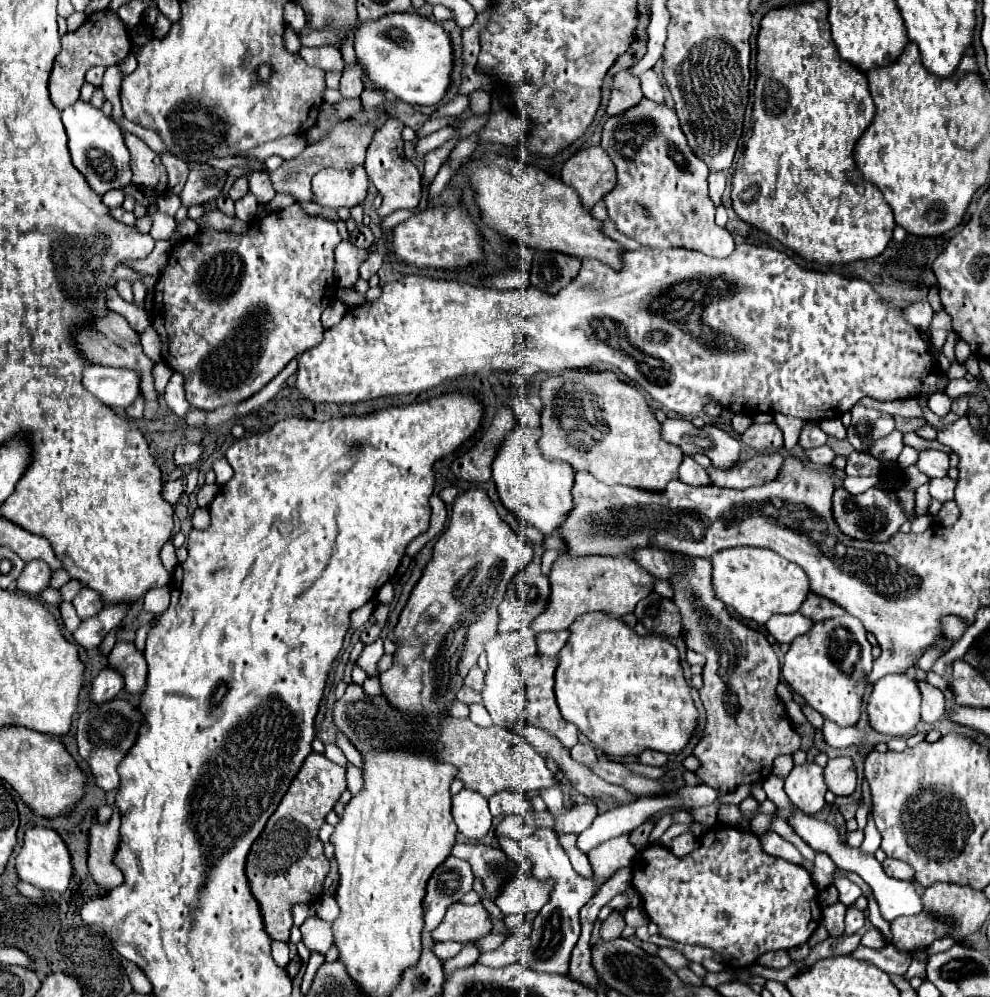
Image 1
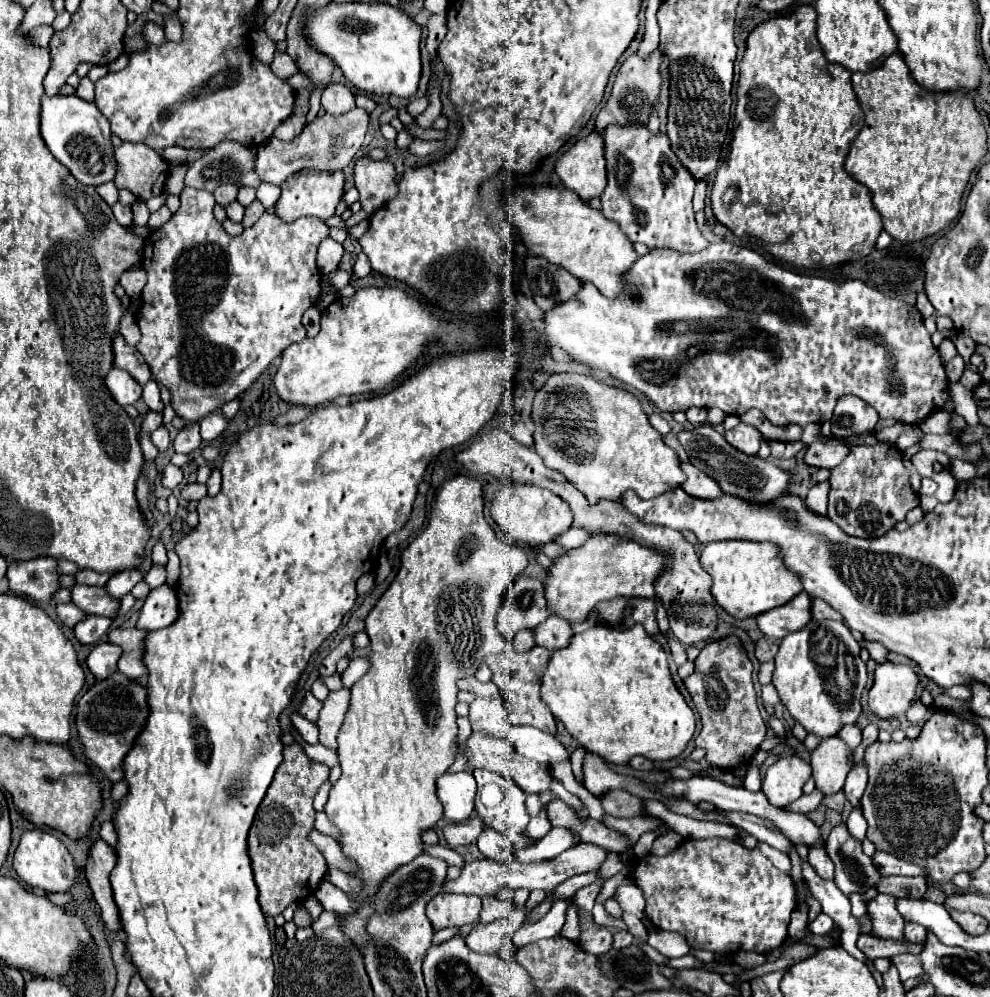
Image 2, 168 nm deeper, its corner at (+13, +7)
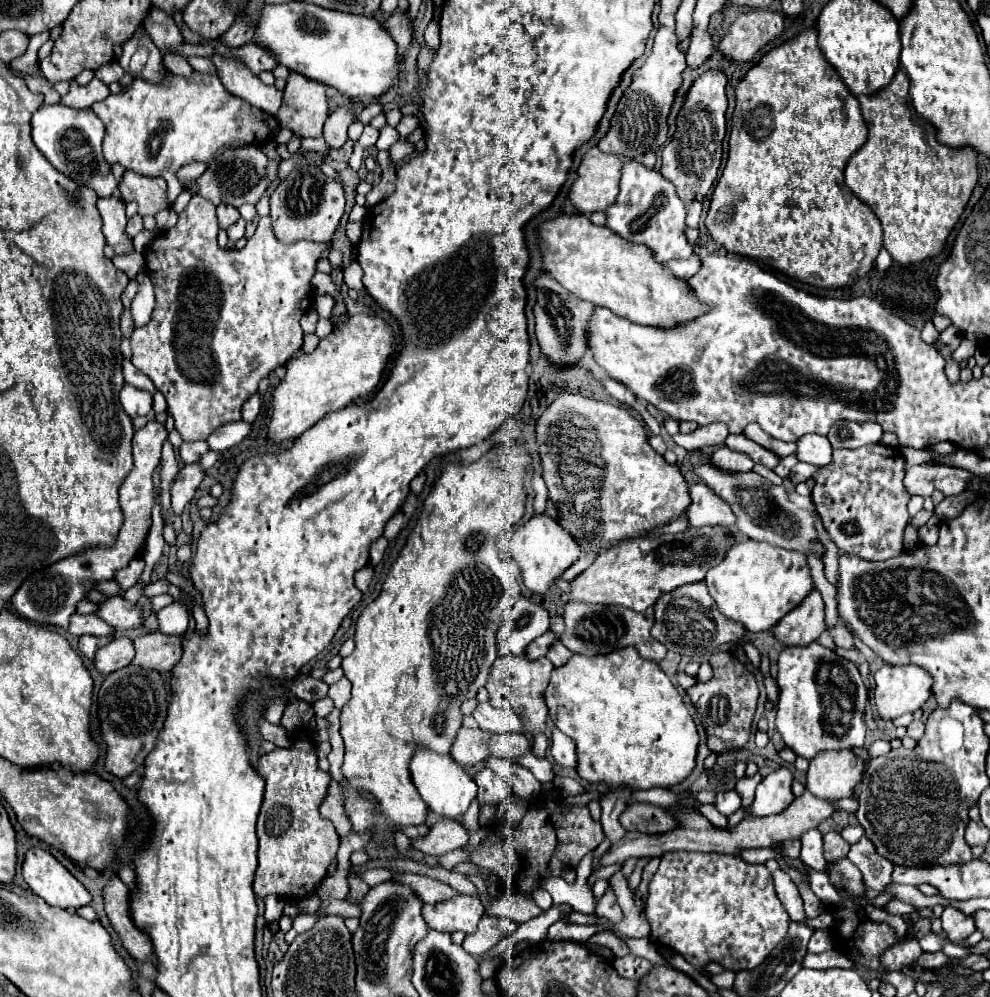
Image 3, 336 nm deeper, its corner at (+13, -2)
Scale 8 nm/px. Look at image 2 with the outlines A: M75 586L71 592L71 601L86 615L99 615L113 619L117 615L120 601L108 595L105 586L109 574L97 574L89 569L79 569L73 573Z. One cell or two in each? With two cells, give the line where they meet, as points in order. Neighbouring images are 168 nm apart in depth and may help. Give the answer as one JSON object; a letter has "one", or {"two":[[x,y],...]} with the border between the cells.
{"A":{"two":[[76,584],[93,584],[104,587]]}}

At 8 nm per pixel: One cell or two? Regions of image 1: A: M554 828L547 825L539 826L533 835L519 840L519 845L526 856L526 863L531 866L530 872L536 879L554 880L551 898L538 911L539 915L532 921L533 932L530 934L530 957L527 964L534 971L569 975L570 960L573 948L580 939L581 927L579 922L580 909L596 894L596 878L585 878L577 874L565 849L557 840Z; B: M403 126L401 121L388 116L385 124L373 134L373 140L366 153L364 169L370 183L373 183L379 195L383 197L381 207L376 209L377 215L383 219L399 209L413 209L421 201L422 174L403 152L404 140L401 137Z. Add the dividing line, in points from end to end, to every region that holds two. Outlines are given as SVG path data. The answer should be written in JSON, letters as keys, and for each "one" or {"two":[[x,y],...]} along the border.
{"A":"one","B":"one"}

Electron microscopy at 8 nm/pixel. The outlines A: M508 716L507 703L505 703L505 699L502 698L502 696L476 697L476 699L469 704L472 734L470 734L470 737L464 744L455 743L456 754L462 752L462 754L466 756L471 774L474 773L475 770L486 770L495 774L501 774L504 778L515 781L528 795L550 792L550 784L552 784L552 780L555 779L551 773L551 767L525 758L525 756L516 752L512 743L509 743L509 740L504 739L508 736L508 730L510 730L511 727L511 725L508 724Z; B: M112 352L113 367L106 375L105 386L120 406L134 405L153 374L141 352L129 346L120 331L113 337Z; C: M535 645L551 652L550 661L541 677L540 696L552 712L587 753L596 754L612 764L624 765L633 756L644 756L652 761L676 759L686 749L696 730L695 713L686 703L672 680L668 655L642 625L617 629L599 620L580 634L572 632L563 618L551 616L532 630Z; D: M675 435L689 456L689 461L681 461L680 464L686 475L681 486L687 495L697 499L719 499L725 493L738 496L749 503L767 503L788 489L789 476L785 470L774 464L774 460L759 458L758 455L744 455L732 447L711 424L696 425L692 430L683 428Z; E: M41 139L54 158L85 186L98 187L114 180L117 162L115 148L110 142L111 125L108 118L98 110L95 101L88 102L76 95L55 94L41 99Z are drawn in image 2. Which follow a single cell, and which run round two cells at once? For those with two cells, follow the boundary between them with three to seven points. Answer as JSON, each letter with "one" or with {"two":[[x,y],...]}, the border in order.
{"A":{"two":[[473,731],[484,730],[491,735],[503,738]]},"B":{"two":[[113,367],[120,367],[127,371],[142,387]]},"C":{"two":[[573,633],[566,645],[555,649],[551,653]]},"D":{"two":[[688,461],[701,471],[707,473],[723,492]]},"E":"one"}

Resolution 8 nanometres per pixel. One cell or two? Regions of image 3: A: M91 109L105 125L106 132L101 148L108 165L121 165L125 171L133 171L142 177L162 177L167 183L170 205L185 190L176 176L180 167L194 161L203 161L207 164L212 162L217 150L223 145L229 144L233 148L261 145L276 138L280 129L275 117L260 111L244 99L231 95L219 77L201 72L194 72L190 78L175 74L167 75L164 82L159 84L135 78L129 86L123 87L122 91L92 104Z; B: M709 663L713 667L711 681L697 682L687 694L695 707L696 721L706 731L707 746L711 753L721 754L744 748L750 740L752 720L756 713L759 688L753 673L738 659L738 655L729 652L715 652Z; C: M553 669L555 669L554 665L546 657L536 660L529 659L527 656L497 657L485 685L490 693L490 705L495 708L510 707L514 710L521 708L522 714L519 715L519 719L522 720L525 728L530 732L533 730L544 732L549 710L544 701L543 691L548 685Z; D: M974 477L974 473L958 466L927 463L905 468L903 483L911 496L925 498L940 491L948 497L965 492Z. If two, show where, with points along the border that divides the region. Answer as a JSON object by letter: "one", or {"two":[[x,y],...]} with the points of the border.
{"A":"one","B":"one","C":"one","D":"one"}

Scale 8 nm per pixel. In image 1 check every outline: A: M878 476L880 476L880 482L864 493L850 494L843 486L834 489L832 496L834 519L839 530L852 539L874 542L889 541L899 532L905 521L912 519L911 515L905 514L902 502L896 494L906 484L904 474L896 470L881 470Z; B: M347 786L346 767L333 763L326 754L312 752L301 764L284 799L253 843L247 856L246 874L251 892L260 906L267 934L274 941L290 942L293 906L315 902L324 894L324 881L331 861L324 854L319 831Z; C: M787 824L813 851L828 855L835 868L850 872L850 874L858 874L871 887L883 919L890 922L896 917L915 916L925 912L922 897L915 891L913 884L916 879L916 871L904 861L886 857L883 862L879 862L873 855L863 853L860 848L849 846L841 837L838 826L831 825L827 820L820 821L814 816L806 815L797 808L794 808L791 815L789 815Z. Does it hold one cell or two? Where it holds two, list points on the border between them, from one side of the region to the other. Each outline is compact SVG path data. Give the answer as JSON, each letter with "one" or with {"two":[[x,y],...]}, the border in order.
{"A":"one","B":"one","C":{"two":[[882,862],[881,866],[890,876],[912,882]]}}

